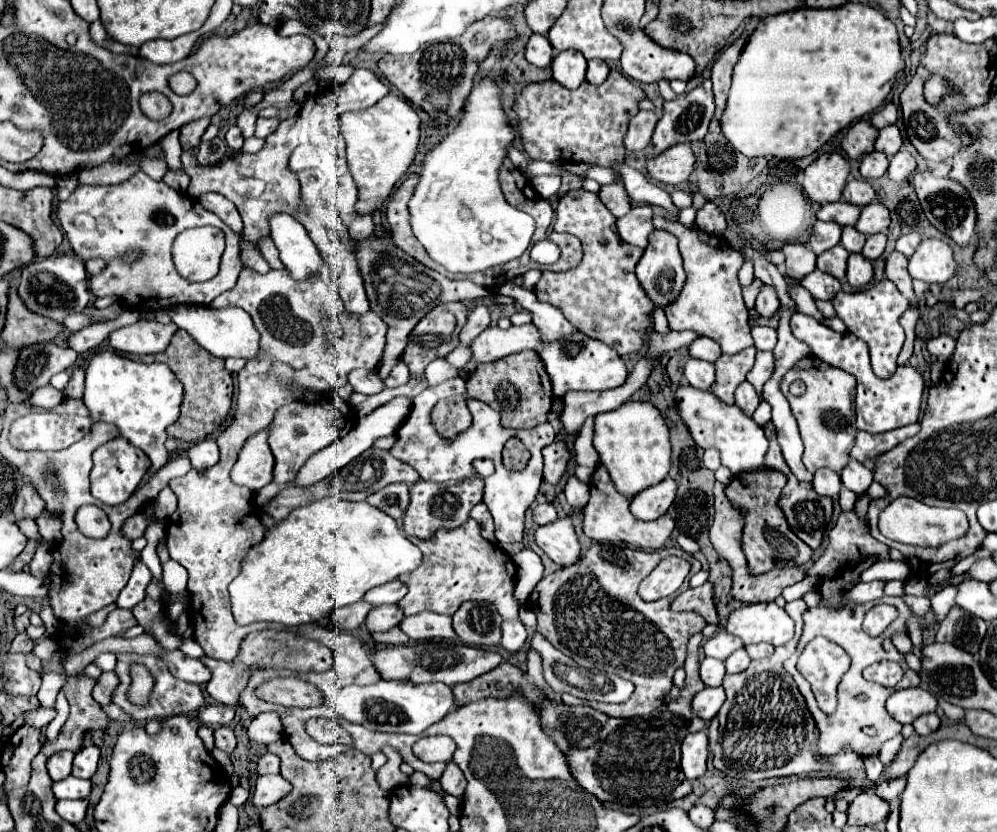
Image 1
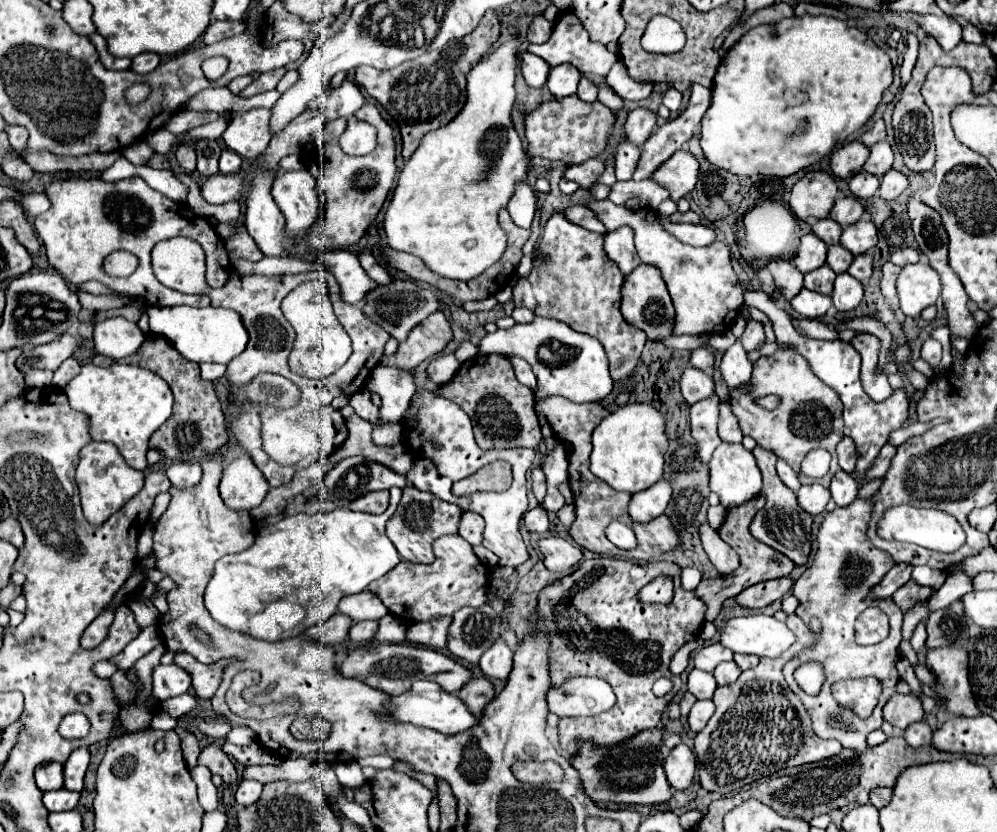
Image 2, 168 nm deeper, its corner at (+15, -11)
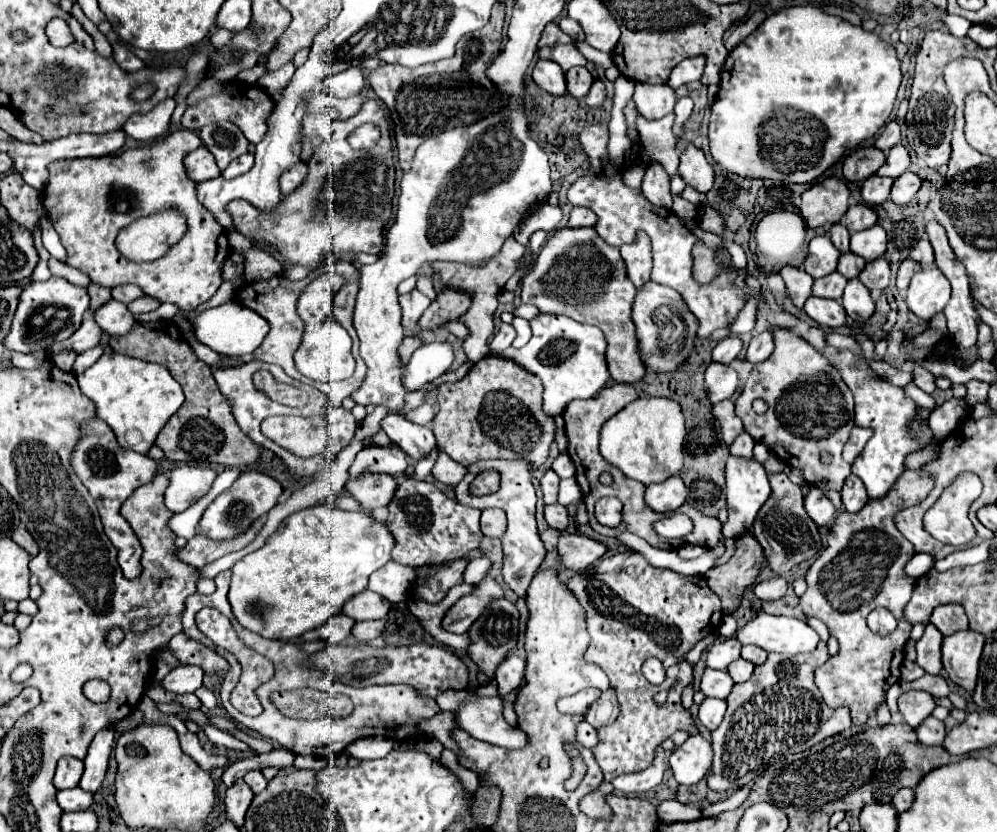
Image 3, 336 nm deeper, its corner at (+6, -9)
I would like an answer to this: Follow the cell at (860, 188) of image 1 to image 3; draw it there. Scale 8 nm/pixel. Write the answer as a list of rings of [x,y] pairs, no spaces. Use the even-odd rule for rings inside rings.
[[[853,204],[847,208],[845,216],[843,216],[843,224],[847,226],[847,230],[853,234],[853,232],[859,232],[859,230],[865,230],[869,226],[873,226],[877,222],[877,214],[871,206],[867,204]]]

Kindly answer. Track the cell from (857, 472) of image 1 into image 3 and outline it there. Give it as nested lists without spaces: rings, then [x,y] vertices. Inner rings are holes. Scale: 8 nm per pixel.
[[[851,474],[845,480],[845,486],[841,490],[841,498],[843,498],[843,506],[847,512],[859,512],[869,500],[863,482],[855,474]]]

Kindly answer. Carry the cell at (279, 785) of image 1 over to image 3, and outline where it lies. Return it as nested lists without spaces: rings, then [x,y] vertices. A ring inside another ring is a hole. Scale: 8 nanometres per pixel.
[[[249,772],[247,776],[245,776],[245,782],[249,784],[249,788],[253,790],[253,794],[259,794],[265,786],[267,786],[267,780],[263,778],[263,774],[261,772]]]

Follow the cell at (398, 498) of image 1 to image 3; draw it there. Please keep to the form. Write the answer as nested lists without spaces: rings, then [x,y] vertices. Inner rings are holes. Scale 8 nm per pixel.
[[[363,474],[357,480],[349,480],[345,490],[365,508],[373,510],[379,506],[387,506],[397,490],[397,480],[389,474]]]

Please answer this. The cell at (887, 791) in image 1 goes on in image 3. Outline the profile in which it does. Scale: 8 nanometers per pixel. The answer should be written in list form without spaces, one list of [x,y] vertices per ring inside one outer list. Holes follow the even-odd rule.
[[[901,788],[895,796],[893,796],[893,808],[897,810],[897,812],[903,812],[903,810],[907,810],[909,806],[911,806],[911,802],[913,802],[913,790],[911,788]]]

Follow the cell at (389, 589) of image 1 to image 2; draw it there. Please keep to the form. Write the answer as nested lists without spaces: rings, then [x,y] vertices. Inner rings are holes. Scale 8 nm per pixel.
[[[366,590],[340,600],[338,612],[350,616],[354,622],[360,622],[360,620],[380,620],[382,616],[386,616],[388,608],[384,608],[382,600],[376,598],[376,594]]]

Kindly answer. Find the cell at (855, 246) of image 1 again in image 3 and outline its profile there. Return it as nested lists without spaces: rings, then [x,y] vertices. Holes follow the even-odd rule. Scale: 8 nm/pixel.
[[[847,252],[847,254],[841,254],[837,272],[841,272],[845,278],[855,278],[855,276],[859,276],[859,272],[863,268],[865,268],[865,260],[853,252]]]

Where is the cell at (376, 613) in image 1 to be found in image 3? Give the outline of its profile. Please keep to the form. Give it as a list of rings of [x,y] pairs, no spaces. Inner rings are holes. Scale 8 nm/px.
[[[385,620],[355,622],[355,626],[353,626],[353,636],[355,636],[359,642],[365,642],[365,640],[373,640],[373,638],[379,638],[379,636],[381,636],[383,628],[385,628]]]

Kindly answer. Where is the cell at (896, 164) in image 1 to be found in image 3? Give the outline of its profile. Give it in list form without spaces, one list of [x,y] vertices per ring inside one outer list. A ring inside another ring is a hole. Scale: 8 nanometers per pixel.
[[[905,172],[893,182],[891,200],[895,204],[907,204],[917,194],[919,186],[921,186],[921,178],[917,174],[913,174],[913,172]]]

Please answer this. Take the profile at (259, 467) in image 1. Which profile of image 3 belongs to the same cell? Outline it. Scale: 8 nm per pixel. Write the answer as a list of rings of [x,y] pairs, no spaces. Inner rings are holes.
[[[245,470],[229,490],[225,490],[223,494],[219,494],[209,508],[205,510],[201,522],[199,522],[199,530],[203,536],[211,538],[211,540],[227,540],[233,538],[237,534],[241,534],[243,530],[247,530],[251,526],[253,520],[257,520],[261,514],[267,514],[275,504],[277,498],[281,494],[281,484],[277,480],[273,480],[271,476],[267,476],[261,470]]]

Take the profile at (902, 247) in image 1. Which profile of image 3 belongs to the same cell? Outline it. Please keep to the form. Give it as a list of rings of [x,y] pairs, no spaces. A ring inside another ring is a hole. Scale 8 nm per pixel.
[[[929,240],[917,242],[909,256],[911,256],[915,262],[919,262],[921,266],[933,266],[933,262],[935,262],[935,260],[933,260],[933,248],[931,248]]]

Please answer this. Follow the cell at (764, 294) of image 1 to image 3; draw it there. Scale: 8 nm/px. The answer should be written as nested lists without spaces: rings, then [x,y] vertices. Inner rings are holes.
[[[763,332],[751,340],[751,344],[747,348],[747,360],[763,362],[765,358],[769,358],[771,352],[773,352],[773,334]]]

